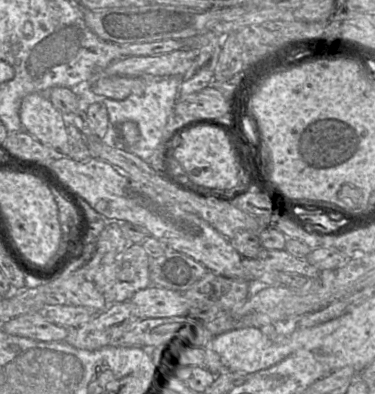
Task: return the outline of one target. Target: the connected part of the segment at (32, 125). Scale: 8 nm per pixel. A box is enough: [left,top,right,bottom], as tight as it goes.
[19,93,69,157]

